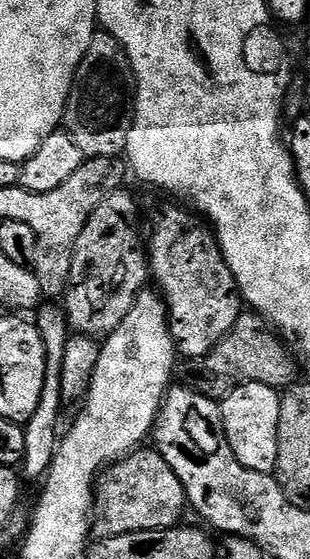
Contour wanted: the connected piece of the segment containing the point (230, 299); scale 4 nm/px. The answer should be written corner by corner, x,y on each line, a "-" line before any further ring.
169,204
154,214
153,233
147,236
147,263
152,279
157,279
156,287
167,293
169,329
177,343
178,353
182,357
198,360
201,356
208,356
213,347
235,326
243,311
243,301
237,291
235,278
223,258
221,247
217,244
216,235
192,211
181,208

